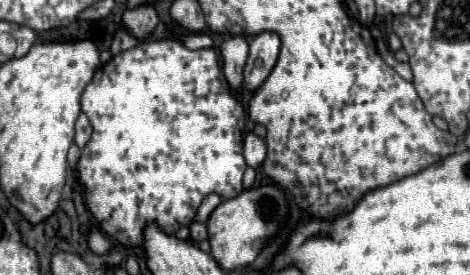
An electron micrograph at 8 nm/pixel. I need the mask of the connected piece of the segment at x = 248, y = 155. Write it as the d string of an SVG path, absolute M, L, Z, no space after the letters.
M248 134L244 138L244 160L248 166L252 168L258 168L266 158L266 146L264 146L264 140L256 134Z

